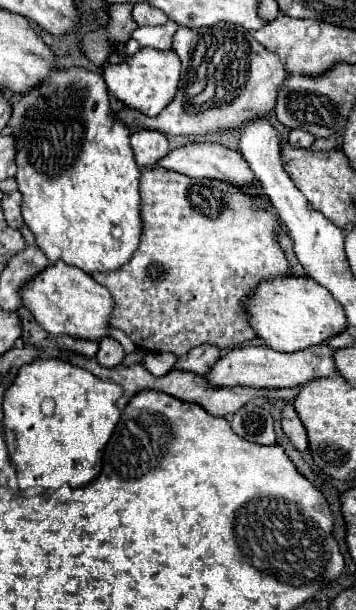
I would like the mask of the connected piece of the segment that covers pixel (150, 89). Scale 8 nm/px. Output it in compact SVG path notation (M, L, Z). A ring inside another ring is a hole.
M143 47L133 57L129 57L127 61L123 61L119 65L107 65L103 69L103 77L105 77L105 83L107 83L109 91L119 101L123 101L125 105L135 107L135 109L143 111L145 115L153 117L159 111L163 111L163 107L173 99L173 95L177 91L177 85L179 85L179 57L175 57L173 49L159 51L159 49Z

